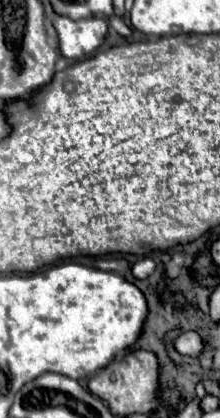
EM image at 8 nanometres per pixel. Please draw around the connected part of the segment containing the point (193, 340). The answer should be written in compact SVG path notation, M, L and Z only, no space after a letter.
M187 332L177 336L175 340L175 348L181 354L189 354L189 356L199 356L199 352L203 350L203 338L197 332Z

